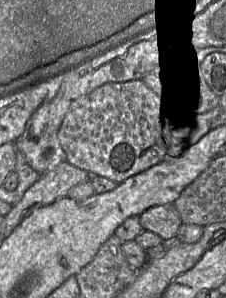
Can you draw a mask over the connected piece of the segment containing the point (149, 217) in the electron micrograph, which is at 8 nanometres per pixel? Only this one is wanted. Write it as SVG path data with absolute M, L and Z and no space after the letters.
M174 202L150 207L141 214L144 230L155 232L166 241L176 241L182 219Z

